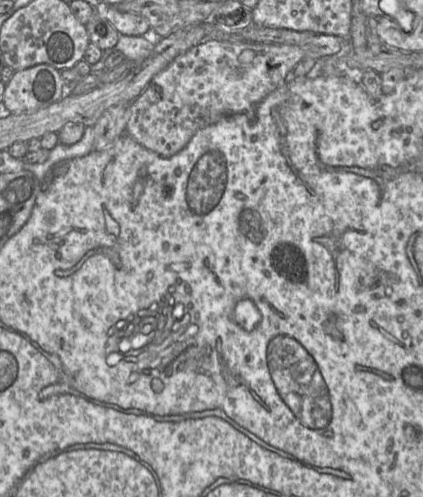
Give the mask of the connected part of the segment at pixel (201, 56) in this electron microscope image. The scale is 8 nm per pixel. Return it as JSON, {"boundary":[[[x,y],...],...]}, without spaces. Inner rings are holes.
{"boundary":[[[316,34],[302,44],[231,42],[205,40],[176,57],[156,74],[145,90],[131,103],[126,134],[148,150],[169,158],[180,152],[200,129],[218,121],[247,112],[282,86],[295,66],[305,58],[319,59],[350,48],[350,37]]]}

